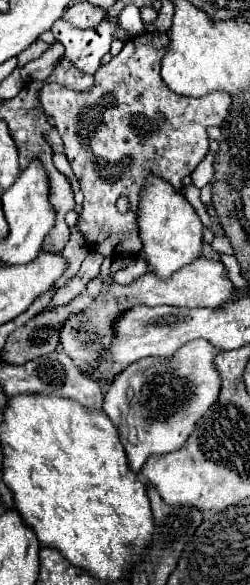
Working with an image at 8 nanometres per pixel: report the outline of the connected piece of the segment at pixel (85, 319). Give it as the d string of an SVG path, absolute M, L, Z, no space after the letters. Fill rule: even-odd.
M198 257L192 261L192 265L186 265L184 269L178 269L168 281L160 281L152 271L148 271L144 277L132 281L130 285L118 285L118 283L102 283L100 295L94 297L94 301L82 309L80 313L72 313L68 321L60 327L60 349L72 357L76 369L86 377L84 367L88 361L96 361L100 357L100 349L108 345L108 337L112 337L112 325L120 319L120 313L126 313L128 309L136 305L174 305L174 307L220 307L232 299L234 285L228 279L228 273L220 261Z

